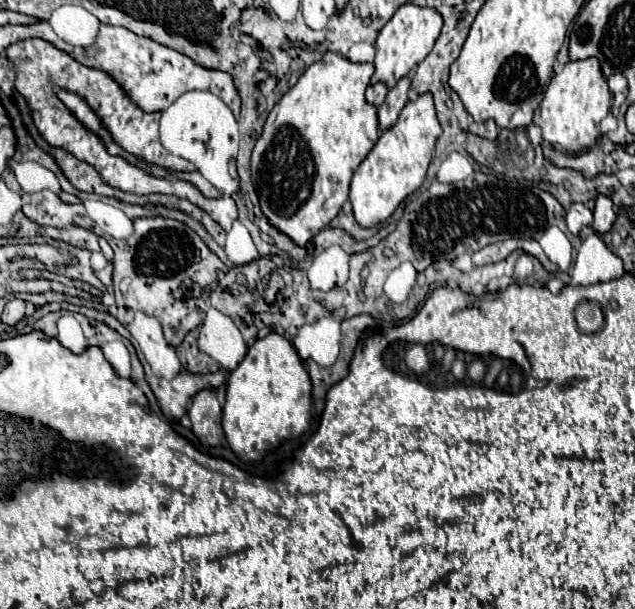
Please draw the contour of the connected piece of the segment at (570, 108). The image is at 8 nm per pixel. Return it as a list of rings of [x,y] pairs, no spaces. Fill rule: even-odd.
[[[597,58],[571,60],[561,68],[561,72],[557,72],[551,78],[545,96],[539,108],[535,110],[533,122],[541,126],[543,140],[551,142],[555,148],[581,154],[599,140],[601,136],[599,120],[609,114],[611,100],[613,96],[609,92],[607,80],[603,78],[599,60]]]

